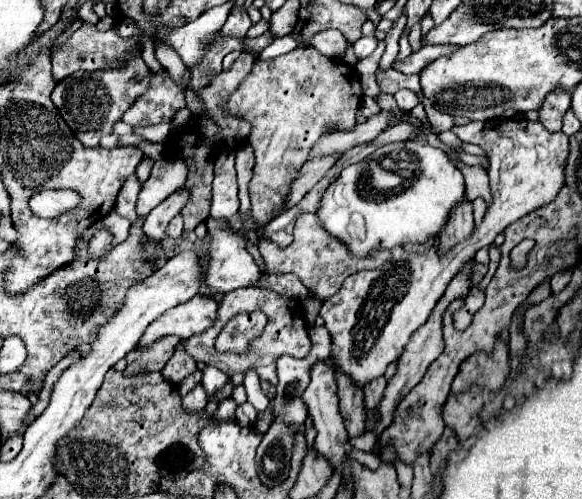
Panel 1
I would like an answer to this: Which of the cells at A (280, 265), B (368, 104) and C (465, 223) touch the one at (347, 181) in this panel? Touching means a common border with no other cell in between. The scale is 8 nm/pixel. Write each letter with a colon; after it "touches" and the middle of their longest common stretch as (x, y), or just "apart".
A: touches (344, 244)
B: apart
C: touches (448, 218)

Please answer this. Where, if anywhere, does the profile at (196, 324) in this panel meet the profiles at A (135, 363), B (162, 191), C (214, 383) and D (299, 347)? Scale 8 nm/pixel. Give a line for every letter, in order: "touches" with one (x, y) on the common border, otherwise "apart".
A: touches (159, 339)
B: apart
C: apart
D: touches (206, 328)

